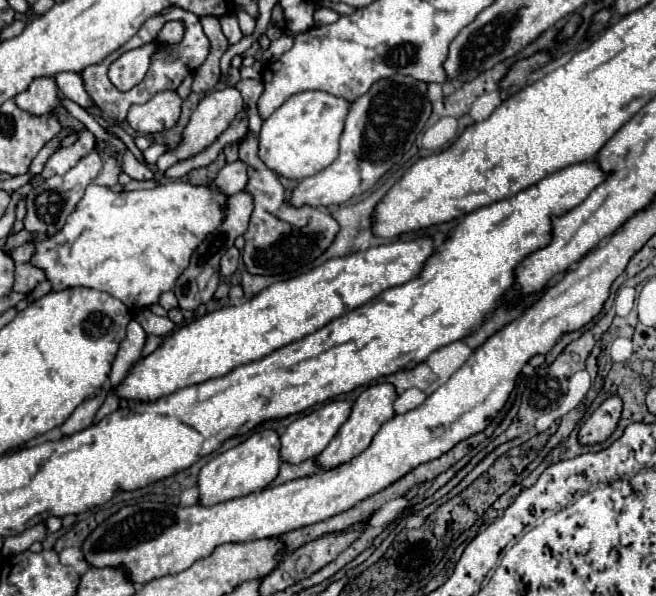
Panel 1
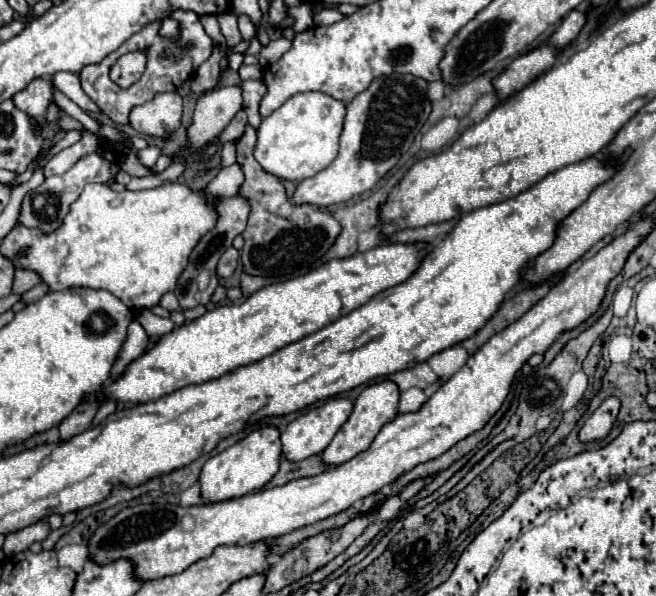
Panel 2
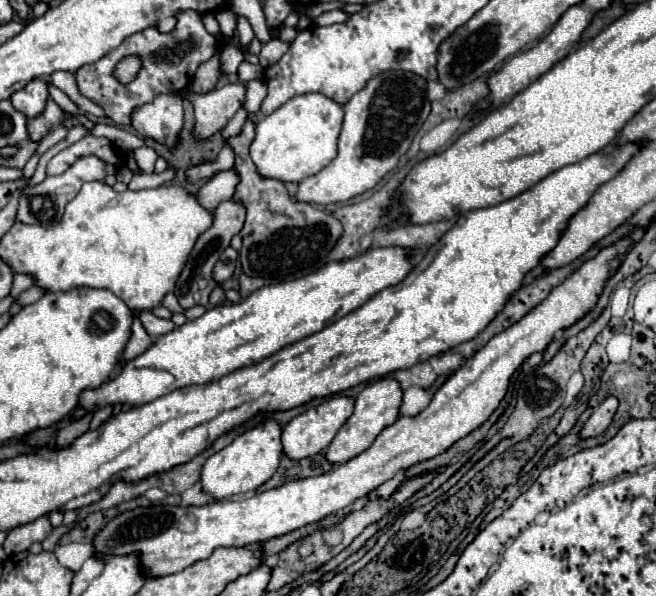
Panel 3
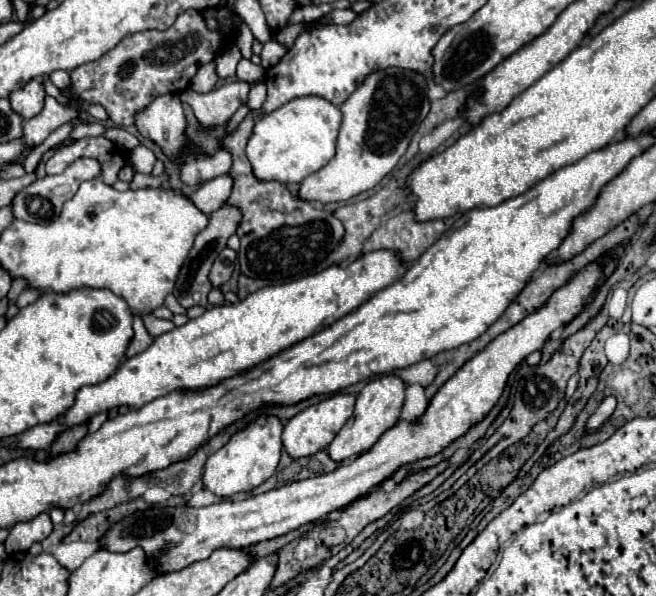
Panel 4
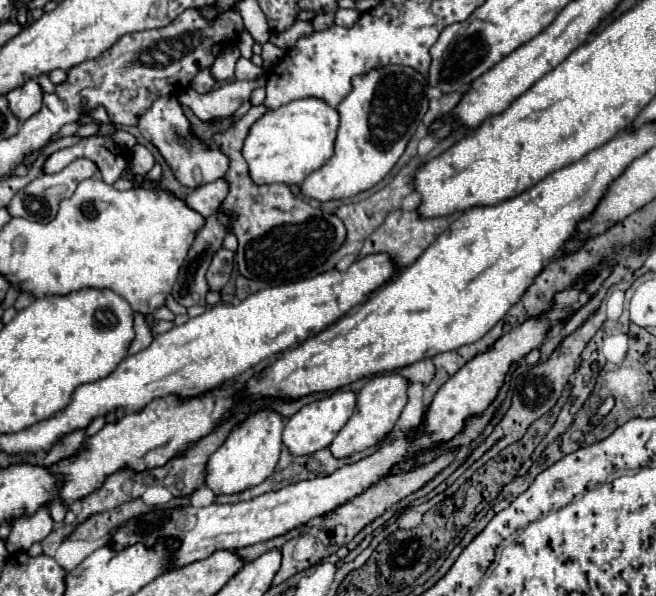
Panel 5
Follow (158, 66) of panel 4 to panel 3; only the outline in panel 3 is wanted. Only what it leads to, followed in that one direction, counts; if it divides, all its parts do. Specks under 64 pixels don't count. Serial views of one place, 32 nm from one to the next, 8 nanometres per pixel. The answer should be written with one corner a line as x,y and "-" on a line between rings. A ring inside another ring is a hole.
194,10
178,12
176,20
178,20
178,24
172,34
160,34
156,26
144,28
142,32
136,32
130,38
126,38
116,50
106,54
102,60
98,60
94,64
86,64
76,72
80,92
86,98
94,100
98,106
102,106
106,116
112,122
116,122
120,126
128,126
130,112
134,108
138,108
146,102
152,102
162,92
180,92
190,82
196,68
218,50
216,38
206,32
206,28
202,24
202,16
198,12
194,12
-
128,54
140,54
142,72
134,82
130,82
128,86
122,86
120,82
116,82
112,78
112,70

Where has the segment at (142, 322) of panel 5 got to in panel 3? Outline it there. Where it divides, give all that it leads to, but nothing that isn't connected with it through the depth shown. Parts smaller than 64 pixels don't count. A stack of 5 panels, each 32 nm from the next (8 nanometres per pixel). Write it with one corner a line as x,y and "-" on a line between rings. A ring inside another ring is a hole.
134,318
134,324
132,324
132,334
130,334
130,340
126,342
126,346
124,346
124,352
122,352
122,360
120,360
120,364
118,364
118,368
122,366
122,364
126,364
128,360
134,360
136,356
140,356
140,352
144,352
144,350
148,350
150,348
150,344
152,344
152,340
150,340
150,336
146,334
146,330
144,330
144,326
140,324
140,320
138,318

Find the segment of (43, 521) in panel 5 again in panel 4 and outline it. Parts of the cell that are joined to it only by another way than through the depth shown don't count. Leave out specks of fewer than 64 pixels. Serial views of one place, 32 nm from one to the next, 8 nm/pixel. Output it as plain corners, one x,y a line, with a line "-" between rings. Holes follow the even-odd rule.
44,512
28,522
20,522
14,528
10,528
10,536
4,542
4,548
8,554
14,552
26,552
34,542
42,542
52,532
50,516

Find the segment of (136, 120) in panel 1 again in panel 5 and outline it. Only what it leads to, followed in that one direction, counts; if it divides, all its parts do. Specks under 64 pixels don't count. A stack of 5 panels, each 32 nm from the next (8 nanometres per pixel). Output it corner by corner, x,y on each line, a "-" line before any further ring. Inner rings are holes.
162,96
160,100
156,100
152,104
152,108
146,110
144,116
140,116
138,130
146,140
150,140
160,150
160,154
172,166
176,178
188,188
196,188
196,186
214,182
214,180
222,178
224,172
228,170
228,156
224,156
224,152
220,152
218,148
208,150
206,144
198,142
190,134
190,122
184,116
182,106
176,96

